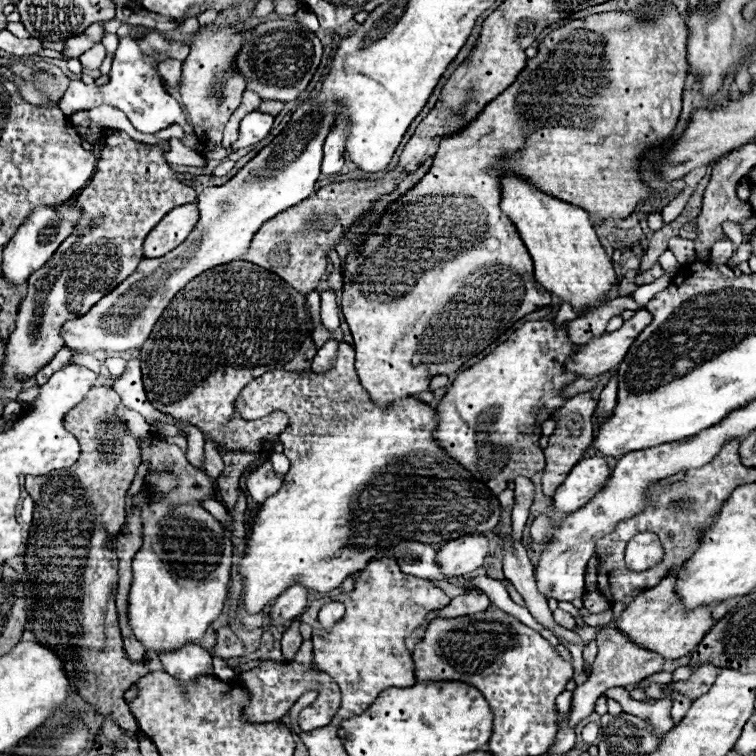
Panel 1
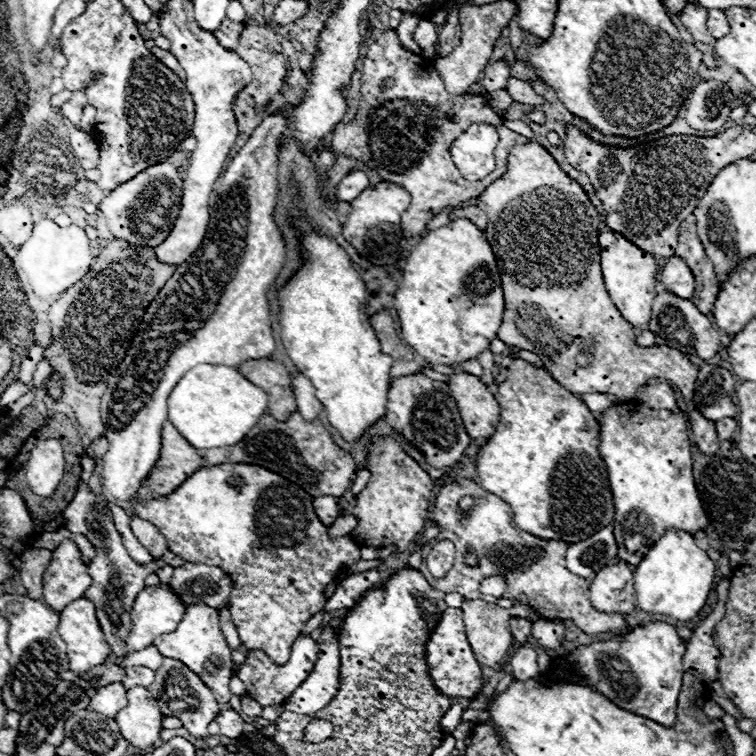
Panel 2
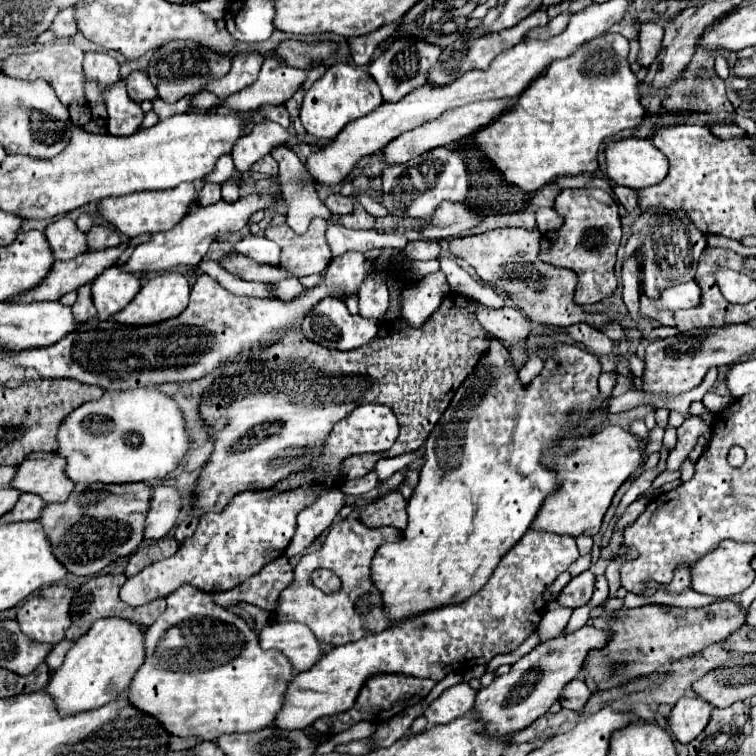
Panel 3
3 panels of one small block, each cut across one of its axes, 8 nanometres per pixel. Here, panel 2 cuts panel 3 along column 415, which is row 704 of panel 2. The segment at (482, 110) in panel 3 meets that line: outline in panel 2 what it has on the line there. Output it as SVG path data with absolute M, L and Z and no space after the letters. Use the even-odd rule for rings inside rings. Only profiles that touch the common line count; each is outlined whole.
M142 686L128 690L128 708L116 714L120 734L136 748L150 748L160 740L164 714Z

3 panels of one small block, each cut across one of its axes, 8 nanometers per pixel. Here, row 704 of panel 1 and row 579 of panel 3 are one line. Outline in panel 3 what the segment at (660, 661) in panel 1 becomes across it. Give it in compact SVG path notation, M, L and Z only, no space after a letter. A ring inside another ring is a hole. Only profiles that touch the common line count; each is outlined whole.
M586 570L582 574L578 574L576 578L572 578L556 600L560 606L574 610L574 608L586 606L592 598L592 592L594 592L594 574L590 570Z

